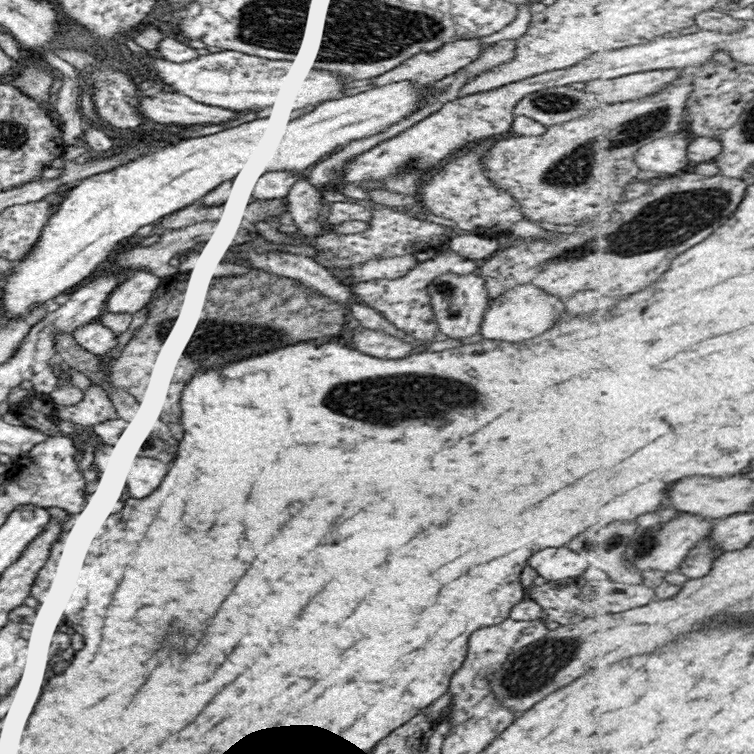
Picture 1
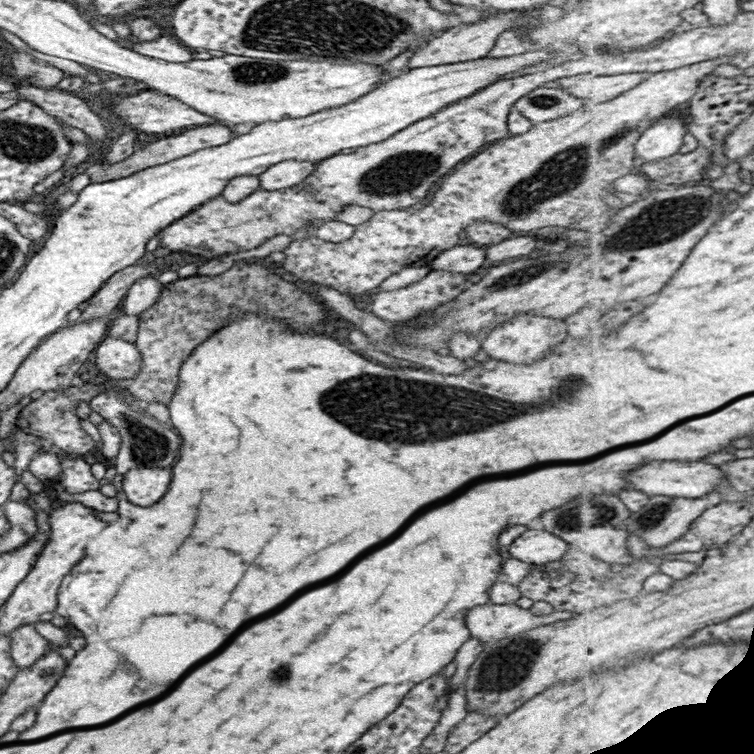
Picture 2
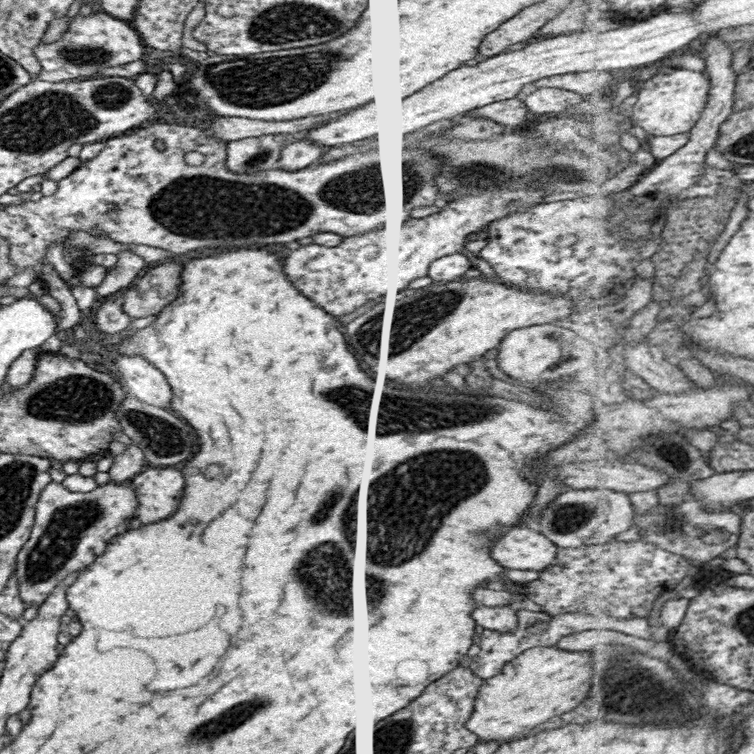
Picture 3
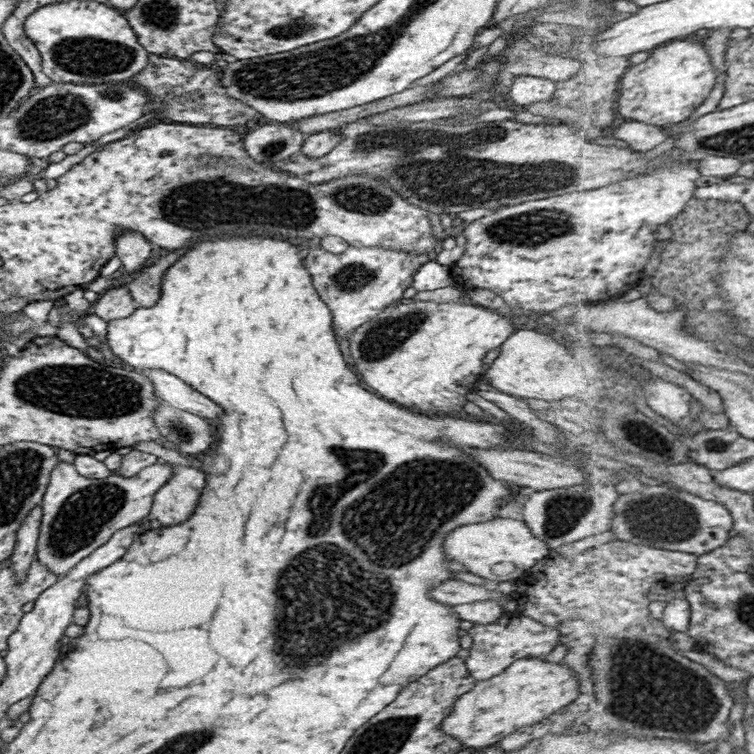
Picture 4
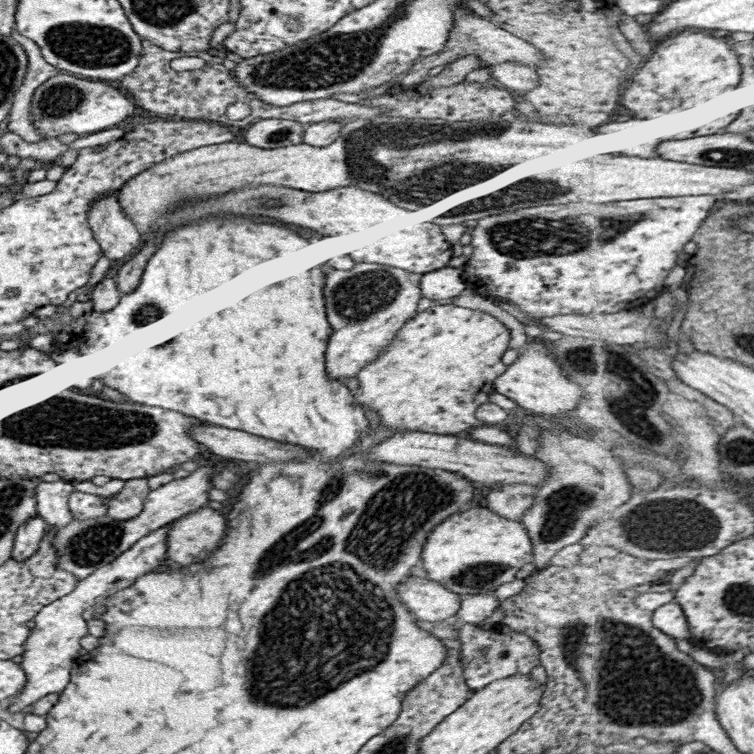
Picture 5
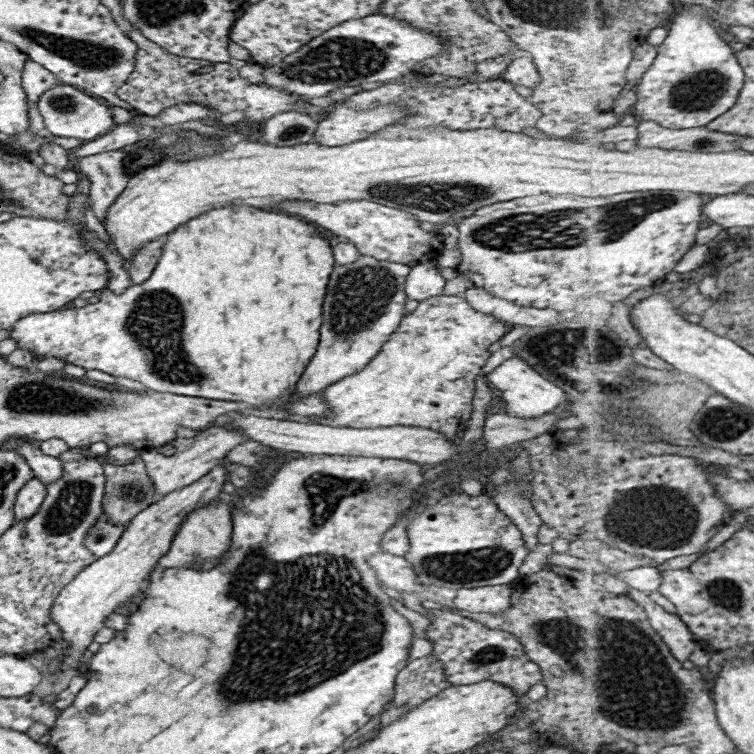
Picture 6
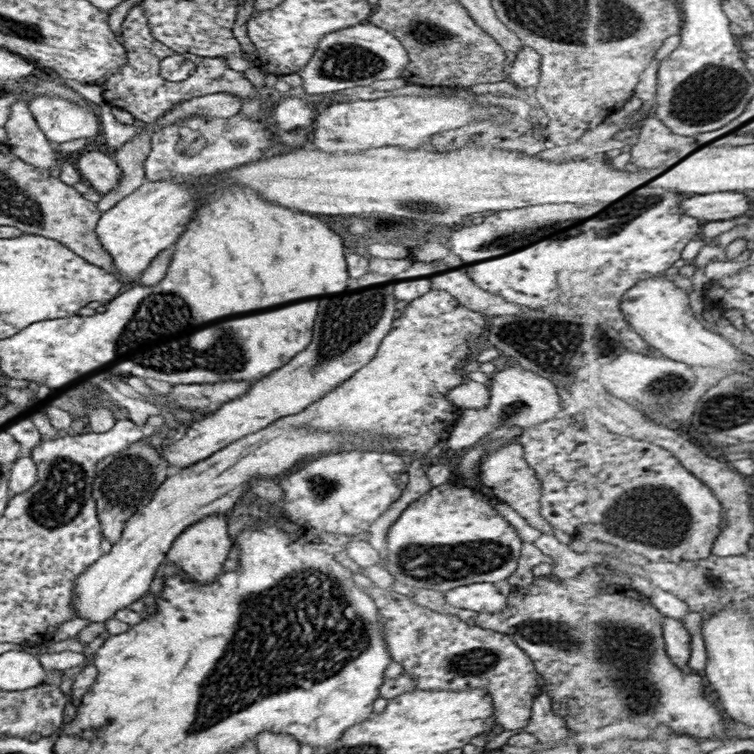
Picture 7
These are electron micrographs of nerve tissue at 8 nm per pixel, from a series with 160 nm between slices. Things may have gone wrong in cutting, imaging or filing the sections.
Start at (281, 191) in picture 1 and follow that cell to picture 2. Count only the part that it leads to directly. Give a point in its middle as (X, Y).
(285, 174)

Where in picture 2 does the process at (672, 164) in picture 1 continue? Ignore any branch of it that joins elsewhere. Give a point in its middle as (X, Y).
(664, 139)

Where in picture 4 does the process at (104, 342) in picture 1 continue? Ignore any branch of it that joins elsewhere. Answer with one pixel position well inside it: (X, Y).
(167, 387)

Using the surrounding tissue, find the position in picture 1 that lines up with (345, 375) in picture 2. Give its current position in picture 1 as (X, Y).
(349, 369)

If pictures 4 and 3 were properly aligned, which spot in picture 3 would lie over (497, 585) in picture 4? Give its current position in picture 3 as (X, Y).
(499, 584)

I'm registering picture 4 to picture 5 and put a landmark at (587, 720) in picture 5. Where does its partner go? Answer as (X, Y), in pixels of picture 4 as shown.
(598, 721)

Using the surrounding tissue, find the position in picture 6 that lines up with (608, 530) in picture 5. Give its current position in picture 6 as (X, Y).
(597, 523)

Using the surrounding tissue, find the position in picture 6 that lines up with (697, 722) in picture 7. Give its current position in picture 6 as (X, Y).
(698, 724)

